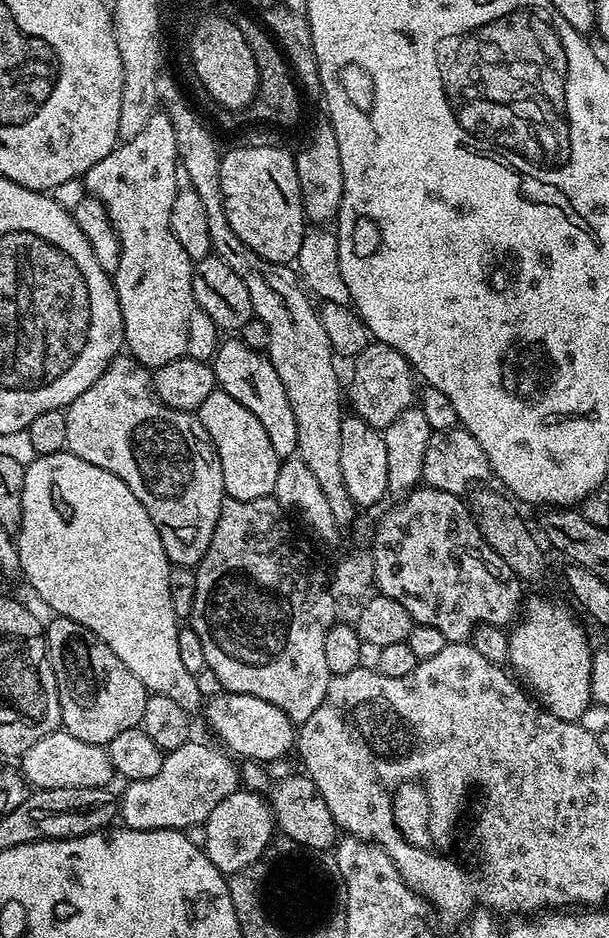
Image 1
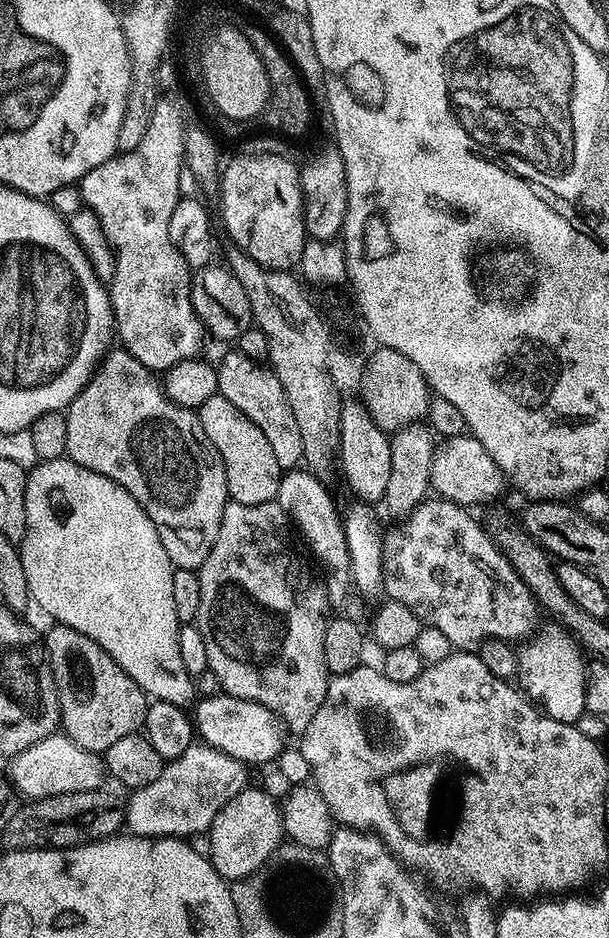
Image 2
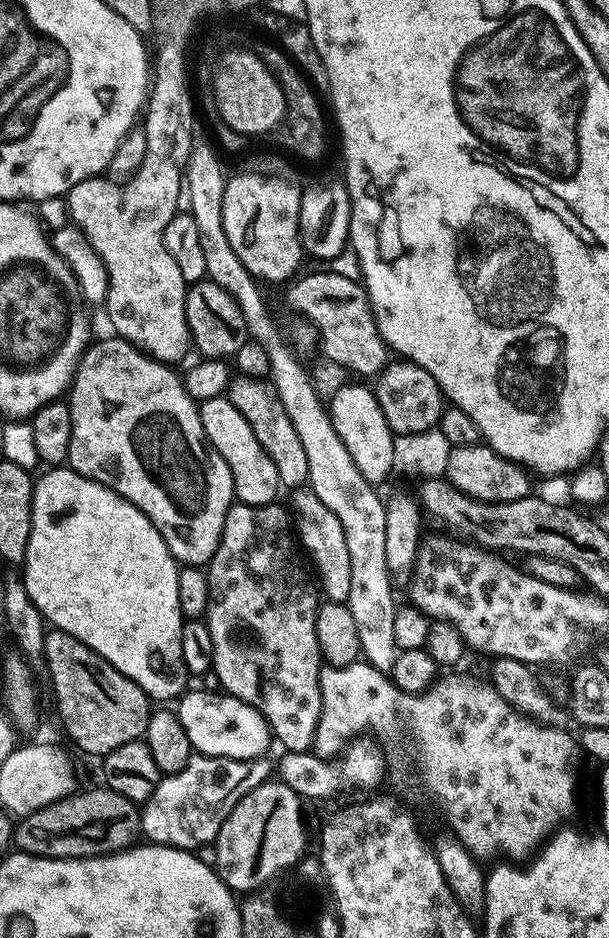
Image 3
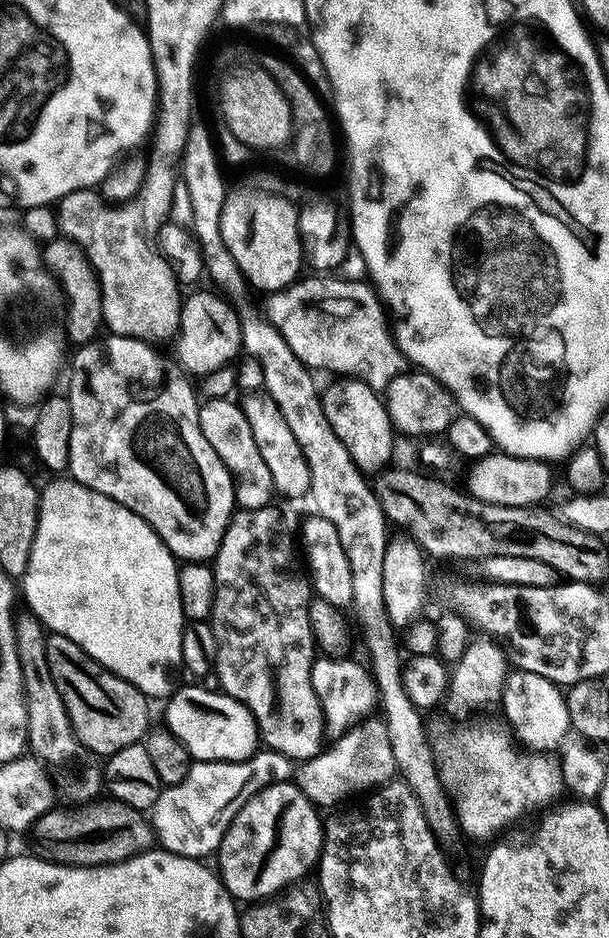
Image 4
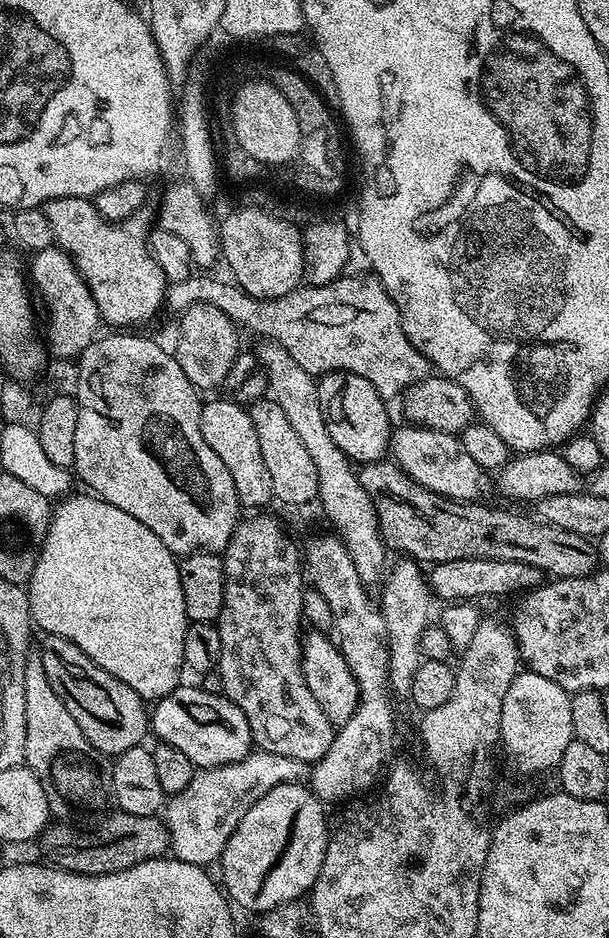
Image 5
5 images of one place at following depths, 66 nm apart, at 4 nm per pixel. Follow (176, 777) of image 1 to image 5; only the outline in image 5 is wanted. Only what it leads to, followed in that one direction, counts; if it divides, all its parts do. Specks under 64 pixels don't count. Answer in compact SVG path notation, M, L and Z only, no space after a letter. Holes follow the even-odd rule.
M259 750L249 751L243 760L235 760L232 764L219 764L216 768L201 768L190 778L190 786L181 792L173 792L167 797L162 809L162 819L168 828L168 842L170 852L173 857L182 862L199 864L201 866L215 865L220 859L220 855L226 850L226 842L230 834L242 822L242 814L258 802L274 786L286 784L300 778L306 772L306 766L301 760L291 760L282 754L270 754Z

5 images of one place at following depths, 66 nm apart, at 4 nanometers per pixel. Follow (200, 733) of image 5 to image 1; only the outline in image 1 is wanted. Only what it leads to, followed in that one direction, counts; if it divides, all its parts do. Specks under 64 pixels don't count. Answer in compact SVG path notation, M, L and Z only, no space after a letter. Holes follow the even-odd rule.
M221 691L219 696L207 701L206 712L207 708L208 724L212 727L213 734L221 740L219 743L229 753L237 757L244 756L240 758L252 762L265 762L264 760L276 760L288 751L293 751L294 725L282 710L278 710L278 706L250 694Z

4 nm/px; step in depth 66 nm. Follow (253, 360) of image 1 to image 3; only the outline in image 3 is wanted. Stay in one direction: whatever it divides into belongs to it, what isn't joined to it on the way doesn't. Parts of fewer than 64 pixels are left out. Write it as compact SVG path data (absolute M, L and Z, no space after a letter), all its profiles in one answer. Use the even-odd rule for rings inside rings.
M233 375L226 395L228 401L242 413L242 418L246 418L246 422L250 422L250 430L254 430L258 442L262 442L262 450L266 450L266 454L270 454L270 462L274 462L274 466L278 469L281 485L288 490L301 487L308 478L306 450L302 450L302 438L298 438L298 430L294 430L294 422L290 422L290 414L284 409L282 398L278 396L278 390L272 385L271 379L256 380L252 376Z

